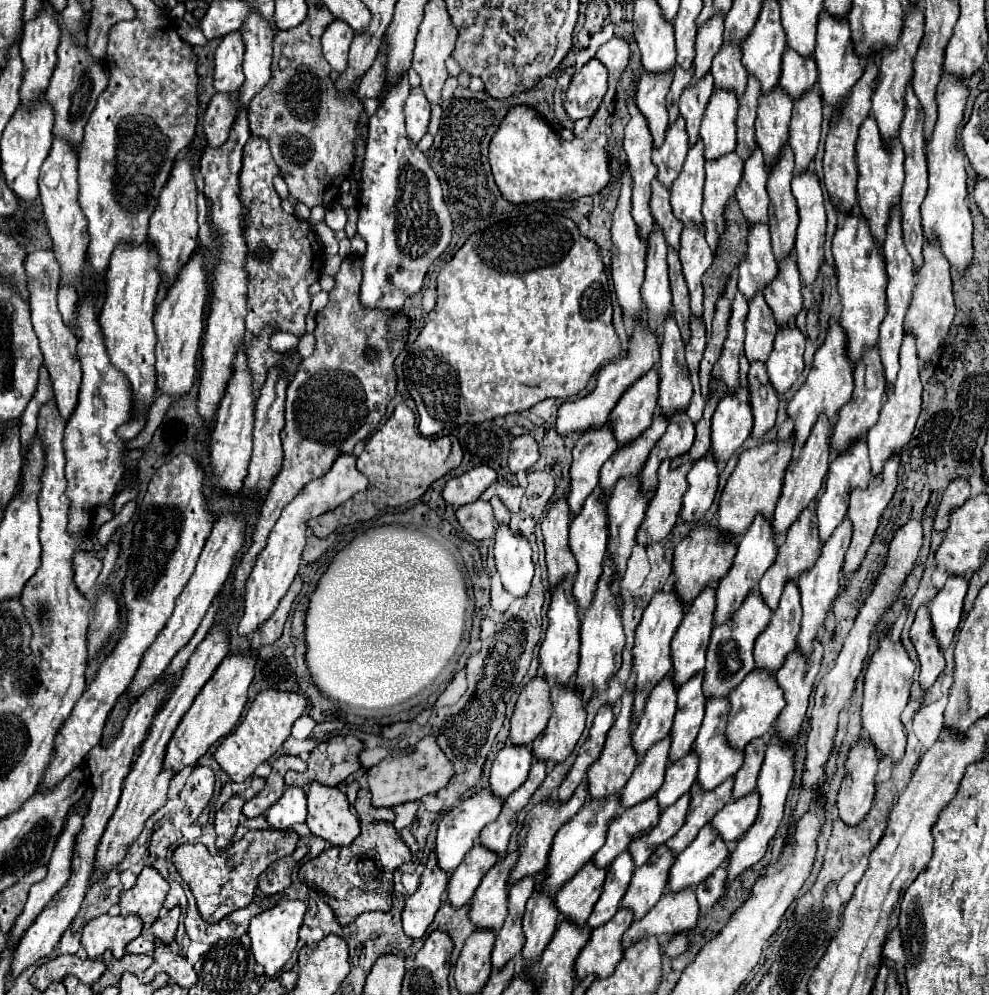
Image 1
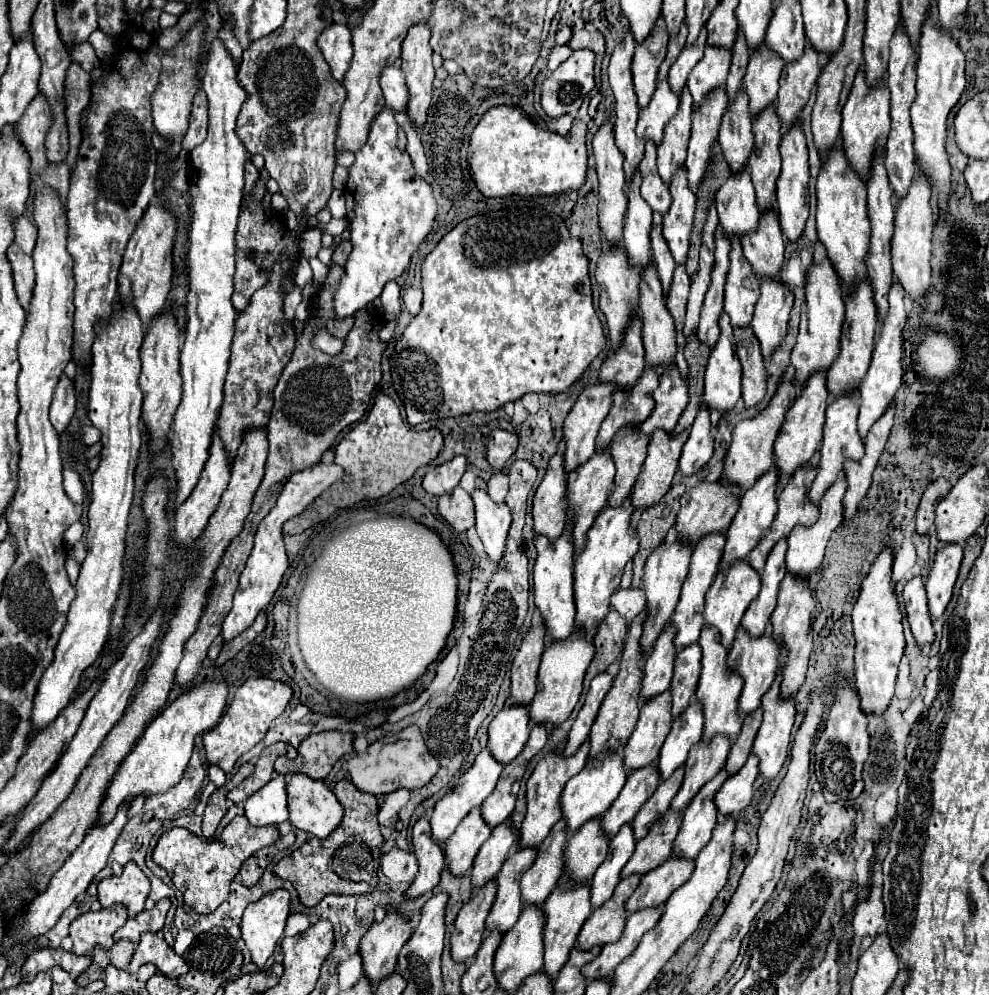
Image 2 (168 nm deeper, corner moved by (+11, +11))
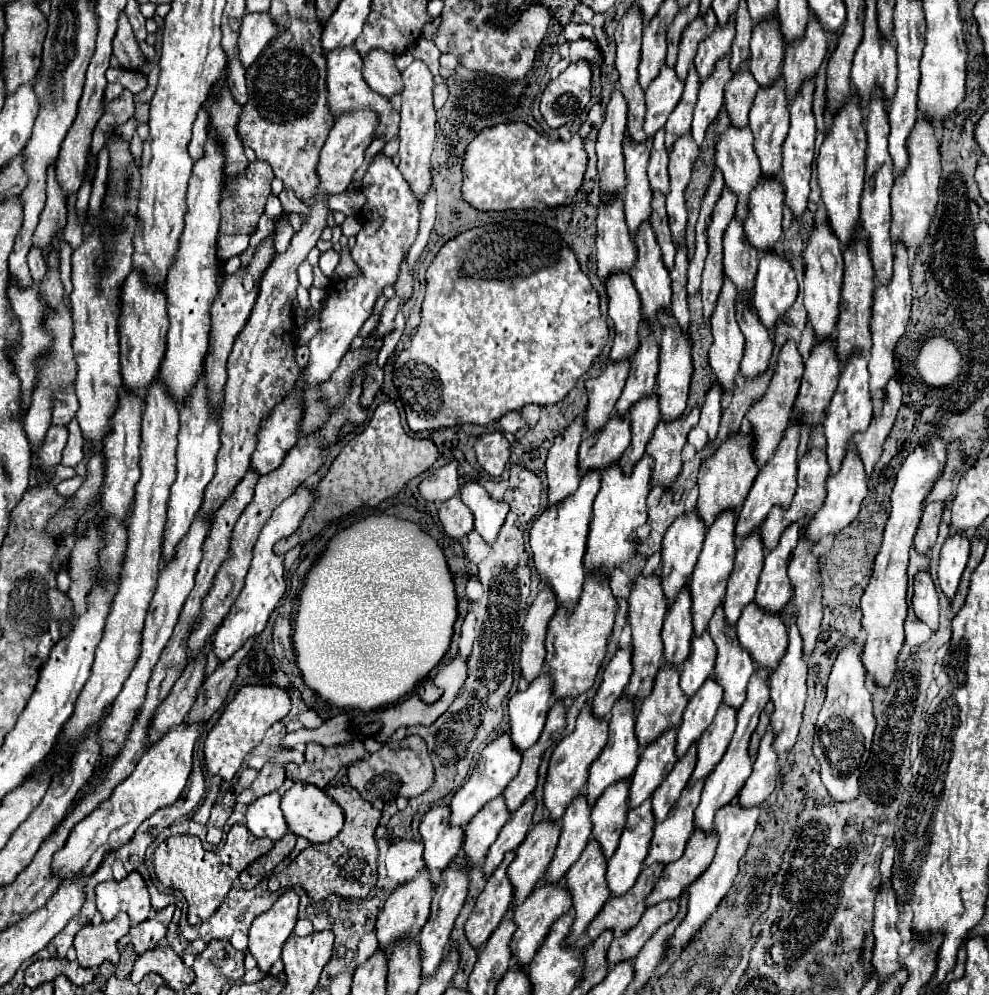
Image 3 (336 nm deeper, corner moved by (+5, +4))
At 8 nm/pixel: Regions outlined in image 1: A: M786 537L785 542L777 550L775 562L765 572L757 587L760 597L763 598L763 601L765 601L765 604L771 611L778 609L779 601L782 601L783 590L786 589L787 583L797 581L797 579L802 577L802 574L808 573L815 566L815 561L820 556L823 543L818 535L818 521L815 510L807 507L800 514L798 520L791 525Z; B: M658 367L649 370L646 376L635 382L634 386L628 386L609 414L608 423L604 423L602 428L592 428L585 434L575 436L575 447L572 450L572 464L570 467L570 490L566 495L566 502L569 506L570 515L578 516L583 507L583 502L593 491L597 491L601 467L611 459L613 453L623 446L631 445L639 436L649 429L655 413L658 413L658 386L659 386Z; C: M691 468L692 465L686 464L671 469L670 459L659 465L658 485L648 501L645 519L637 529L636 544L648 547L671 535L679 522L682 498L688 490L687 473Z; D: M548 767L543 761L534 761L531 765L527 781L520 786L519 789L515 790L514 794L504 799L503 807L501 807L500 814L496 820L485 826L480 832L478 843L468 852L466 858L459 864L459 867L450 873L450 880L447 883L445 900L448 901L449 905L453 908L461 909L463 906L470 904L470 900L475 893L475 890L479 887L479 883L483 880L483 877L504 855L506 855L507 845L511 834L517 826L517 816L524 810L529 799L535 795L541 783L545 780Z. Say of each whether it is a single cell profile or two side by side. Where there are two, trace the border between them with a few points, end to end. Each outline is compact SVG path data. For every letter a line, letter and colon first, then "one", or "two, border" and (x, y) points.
A: one
B: two, border (609, 422), (611, 435), (621, 447)
C: one
D: two, border (478, 843), (489, 850), (500, 858)

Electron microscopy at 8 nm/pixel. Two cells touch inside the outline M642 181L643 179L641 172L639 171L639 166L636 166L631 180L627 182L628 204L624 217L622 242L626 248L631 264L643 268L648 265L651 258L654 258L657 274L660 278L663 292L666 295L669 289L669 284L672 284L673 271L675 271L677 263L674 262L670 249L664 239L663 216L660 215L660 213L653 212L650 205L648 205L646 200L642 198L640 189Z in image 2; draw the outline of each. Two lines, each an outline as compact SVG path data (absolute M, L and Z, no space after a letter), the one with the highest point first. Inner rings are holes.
M639 166L631 180L627 182L627 208L624 217L622 242L626 248L631 264L646 267L652 258L650 246L650 231L652 227L653 210L642 198L642 175Z
M653 212L652 227L650 231L650 246L652 258L655 260L656 270L665 295L668 292L669 284L672 284L673 271L677 267L670 249L663 235L663 216Z

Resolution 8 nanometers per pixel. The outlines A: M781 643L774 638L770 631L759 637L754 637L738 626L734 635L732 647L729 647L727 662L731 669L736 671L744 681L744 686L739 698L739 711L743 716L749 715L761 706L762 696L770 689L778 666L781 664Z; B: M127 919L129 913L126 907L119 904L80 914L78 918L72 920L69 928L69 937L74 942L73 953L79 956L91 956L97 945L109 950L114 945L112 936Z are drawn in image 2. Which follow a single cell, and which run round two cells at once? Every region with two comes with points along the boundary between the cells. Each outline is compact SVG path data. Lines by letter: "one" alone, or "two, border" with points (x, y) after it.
A: one
B: one

